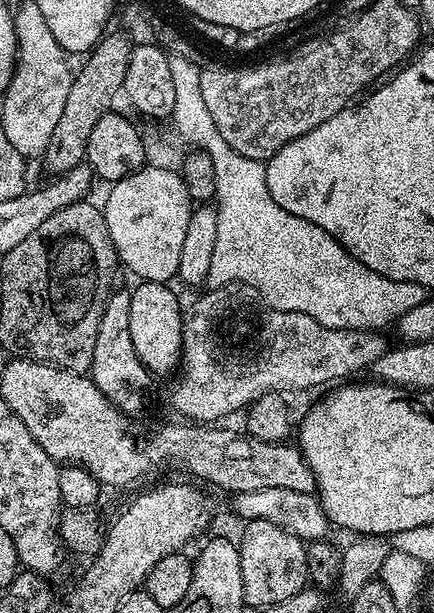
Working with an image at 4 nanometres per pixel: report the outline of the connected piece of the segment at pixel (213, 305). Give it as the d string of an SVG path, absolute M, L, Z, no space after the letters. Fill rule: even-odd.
M229 283L214 289L207 289L202 292L203 296L196 301L183 317L183 353L180 359L181 378L173 387L171 399L174 407L183 415L184 418L195 423L209 425L220 422L221 418L233 414L235 411L244 410L251 406L259 396L264 395L266 391L278 391L280 393L288 393L287 391L307 391L310 387L323 387L338 384L340 381L350 380L358 371L366 372L379 358L389 350L389 343L382 339L378 330L374 331L354 331L353 329L329 329L325 325L321 325L317 321L313 321L313 317L309 317L305 313L293 313L289 309L280 309L278 306L264 303L261 296L257 293L257 289L246 287L244 283Z

